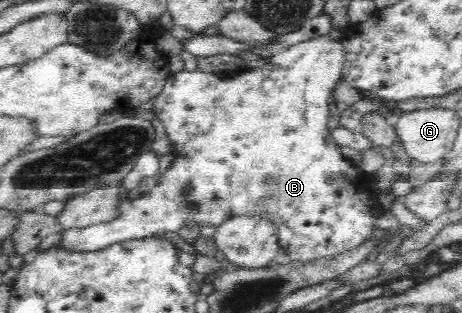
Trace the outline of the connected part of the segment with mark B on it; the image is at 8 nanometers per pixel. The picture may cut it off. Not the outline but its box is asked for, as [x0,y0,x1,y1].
[56,35,382,262]

